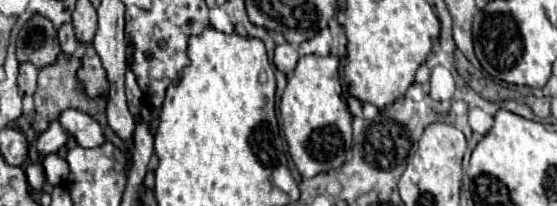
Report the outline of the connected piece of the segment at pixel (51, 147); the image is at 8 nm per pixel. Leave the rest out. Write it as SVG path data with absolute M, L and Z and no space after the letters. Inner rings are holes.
M50 121L48 129L44 133L40 133L38 141L36 141L36 149L42 157L50 155L50 153L58 153L60 147L66 143L66 133L60 127L58 121Z

